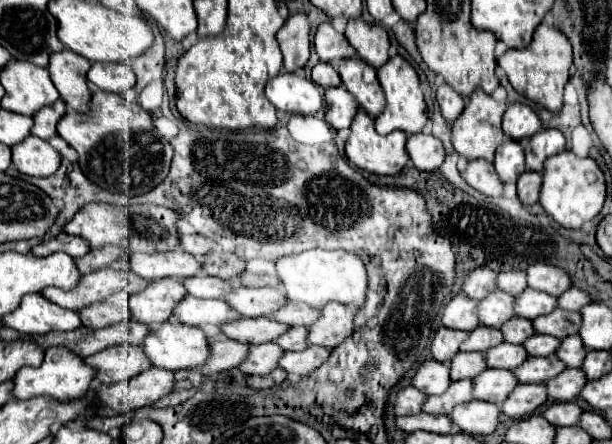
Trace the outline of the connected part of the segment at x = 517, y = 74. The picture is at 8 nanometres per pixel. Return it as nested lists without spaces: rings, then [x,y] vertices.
[[[540,25],[534,31],[534,39],[524,49],[508,49],[504,55],[498,57],[498,65],[504,69],[510,85],[524,97],[528,97],[534,103],[544,105],[550,111],[562,109],[562,91],[570,77],[570,65],[572,65],[572,45],[566,39],[562,31],[556,27]]]

